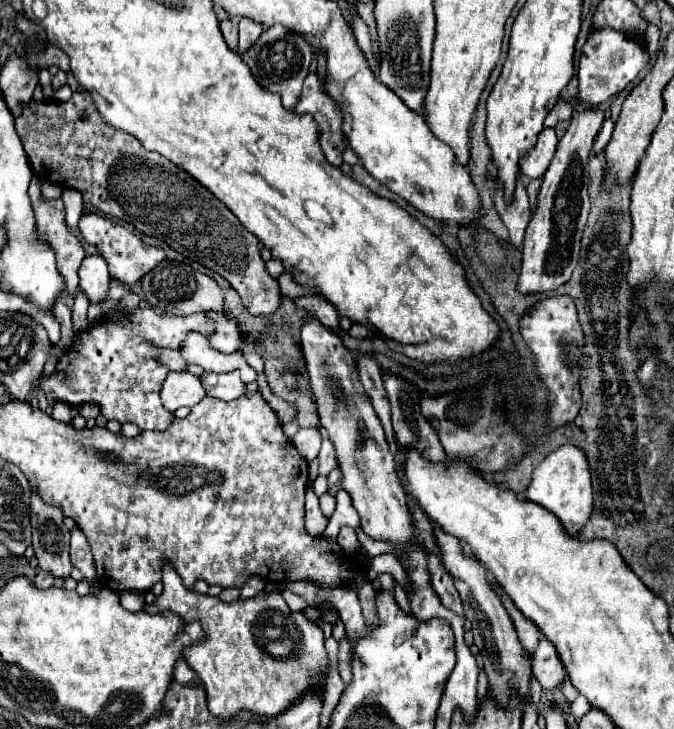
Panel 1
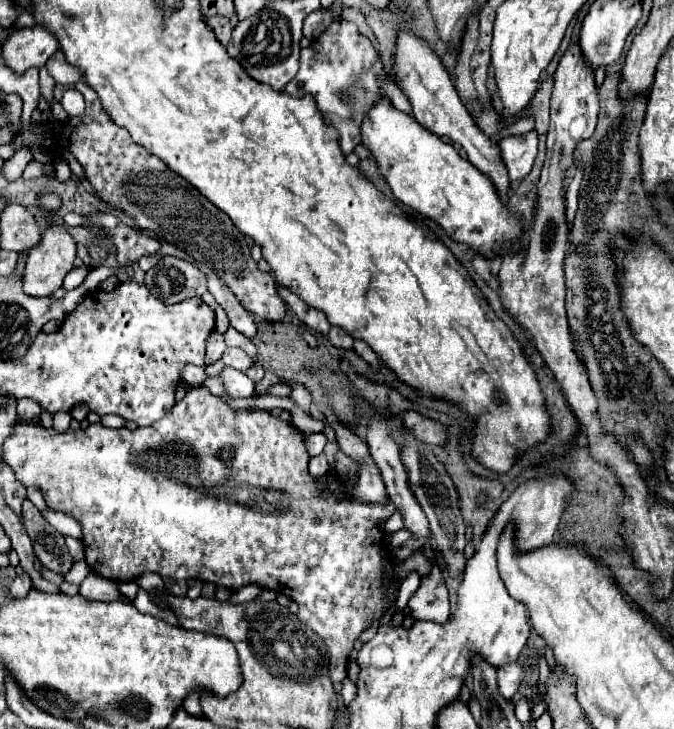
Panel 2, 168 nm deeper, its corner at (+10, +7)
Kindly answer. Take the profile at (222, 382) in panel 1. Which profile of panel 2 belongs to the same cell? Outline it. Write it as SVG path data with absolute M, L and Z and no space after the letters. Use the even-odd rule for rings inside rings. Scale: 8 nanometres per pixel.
M226 367L220 377L226 383L226 389L232 397L254 397L256 395L256 383L248 379L242 371L236 371L232 367Z

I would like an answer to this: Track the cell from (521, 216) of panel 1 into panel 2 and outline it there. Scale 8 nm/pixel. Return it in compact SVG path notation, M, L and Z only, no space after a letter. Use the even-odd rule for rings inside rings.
M404 31L398 37L396 75L392 79L402 89L402 93L410 99L414 119L424 129L436 133L438 137L448 135L454 141L458 141L466 149L468 161L472 165L476 165L482 173L486 173L494 181L494 185L498 189L498 195L502 197L504 203L508 203L508 185L510 185L510 179L508 179L508 173L506 173L506 169L504 169L504 165L500 161L498 145L476 127L472 115L468 113L466 105L458 97L452 81L450 81L450 75L444 69L444 65L440 63L440 59L432 53L432 49L422 39L414 37L410 31Z

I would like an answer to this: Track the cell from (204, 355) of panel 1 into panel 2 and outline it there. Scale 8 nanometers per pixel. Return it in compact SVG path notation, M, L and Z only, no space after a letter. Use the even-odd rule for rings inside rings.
M228 347L226 353L222 355L222 361L224 361L224 365L238 369L238 371L246 371L248 367L254 365L254 357L250 357L246 351L236 349L236 347Z

